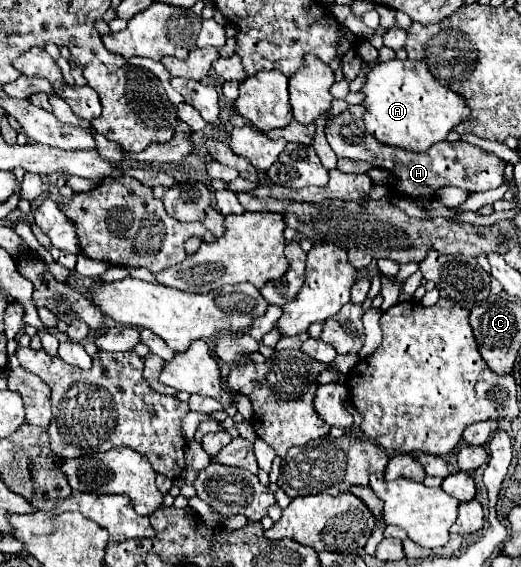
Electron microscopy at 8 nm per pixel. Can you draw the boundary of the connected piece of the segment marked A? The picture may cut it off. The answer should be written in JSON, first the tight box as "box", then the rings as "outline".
{"box":[363,59,471,153],"outline":[[[393,59],[387,63],[379,63],[375,65],[369,75],[367,75],[367,85],[363,87],[365,93],[365,101],[363,105],[367,107],[367,113],[363,117],[367,131],[383,145],[393,145],[393,147],[401,147],[407,151],[415,151],[415,153],[423,153],[427,151],[431,145],[447,139],[447,135],[451,133],[451,129],[459,123],[463,123],[465,119],[471,117],[471,109],[467,107],[467,103],[461,101],[461,97],[457,93],[453,93],[451,89],[443,87],[427,69],[427,65],[423,61],[411,61],[411,59]]]}

